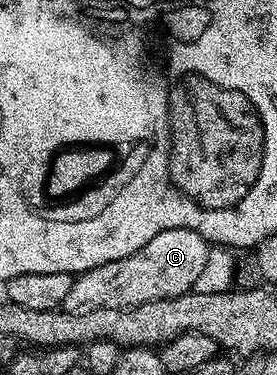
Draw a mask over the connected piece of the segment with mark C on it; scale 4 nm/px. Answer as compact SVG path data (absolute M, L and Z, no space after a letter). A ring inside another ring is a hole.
M185 226L157 232L145 242L145 246L141 246L141 250L137 250L137 254L129 254L129 258L105 262L105 266L78 273L72 279L62 307L69 312L88 308L136 308L145 302L184 296L194 289L197 278L201 278L208 251L208 241Z

